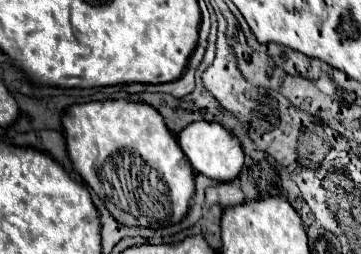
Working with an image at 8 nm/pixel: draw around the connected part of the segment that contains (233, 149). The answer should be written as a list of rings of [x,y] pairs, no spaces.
[[[195,121],[189,123],[177,137],[183,153],[187,155],[187,159],[191,161],[191,167],[201,173],[207,175],[215,181],[233,181],[241,167],[243,167],[243,149],[241,143],[235,135],[231,135],[223,125],[219,123],[209,123],[209,121]]]

